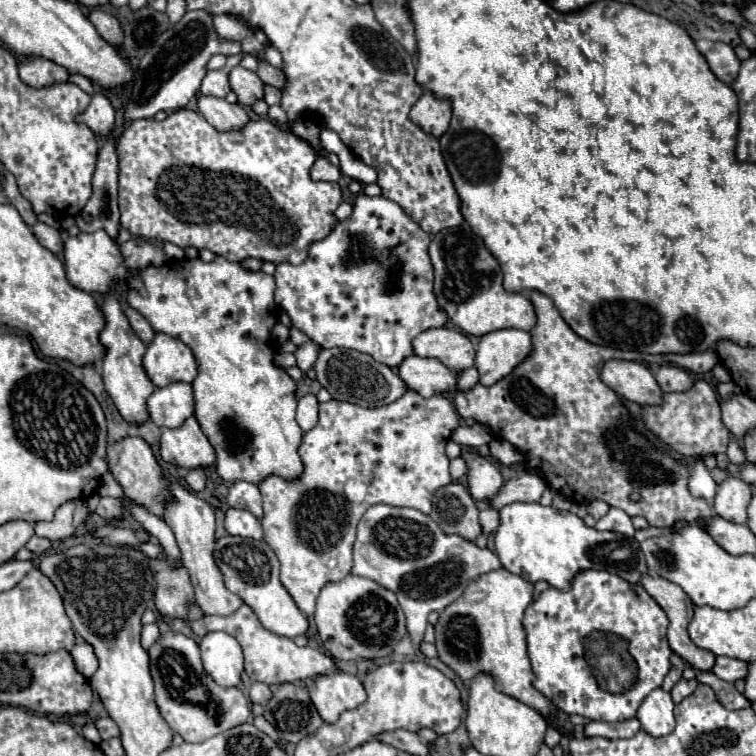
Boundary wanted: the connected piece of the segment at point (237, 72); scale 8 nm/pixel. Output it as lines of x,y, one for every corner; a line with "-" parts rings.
241,65
231,69
229,85
239,97
241,105
253,105
255,101
263,99
263,81
257,77
257,73
247,71

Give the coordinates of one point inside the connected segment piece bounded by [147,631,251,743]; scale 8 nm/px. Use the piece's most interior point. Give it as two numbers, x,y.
193,705

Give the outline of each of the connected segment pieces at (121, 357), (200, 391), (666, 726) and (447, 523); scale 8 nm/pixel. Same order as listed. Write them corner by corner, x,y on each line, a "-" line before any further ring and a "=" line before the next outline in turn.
109,291
109,295
105,297
105,301
101,303
101,313
105,317
105,327
99,333
99,341
105,347
105,355
103,355
103,381
105,381
105,389
111,395
113,403
117,405
119,413
129,421
139,425
141,421
145,421
147,415
147,397
153,393
155,385
149,381
141,359
145,355
145,343
133,333
133,329
129,327
127,317
121,311
119,301
113,297
113,293
=
217,257
211,263
203,263
201,259
181,259
181,261
167,261
161,267
149,267
149,269
141,269
139,277
143,281
143,289
145,293
139,293
135,289
129,289
127,293
127,303
137,309
157,333
165,333
171,335
175,339
181,339
195,355
197,361
197,377
193,379
191,387
193,387
193,397
195,397
195,419
199,421
205,437
209,439
209,443
215,449
215,469
219,473
219,477
223,481
251,481
251,483
259,483
261,479
269,477
269,475
281,475
287,479
295,479
301,475
303,471
303,463
301,457
297,453
301,439
303,439
303,431
295,421
295,407
297,407
297,397
295,397
295,381
273,363
273,349
271,349
271,329
277,323
277,307
273,301
273,291
275,291
275,279
271,275
265,275
263,271
247,271
243,269
239,263
227,261
225,257
=
653,689
637,709
637,719
641,723
641,729
647,731
653,737
669,735
675,729
675,717
673,717
673,701
671,695
663,689
=
451,483
433,495
431,517
437,525
441,525
443,533
453,533
465,537
467,541
475,541
481,535
477,515
479,509
475,501
459,483

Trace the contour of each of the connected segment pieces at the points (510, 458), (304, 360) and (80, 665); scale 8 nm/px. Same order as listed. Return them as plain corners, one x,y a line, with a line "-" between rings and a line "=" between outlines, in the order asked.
493,439
493,441
489,443
489,447
491,447
491,455
493,455
495,459
499,459
499,463
503,463
503,465
515,465
515,463
519,461
519,453
517,453
515,447
513,447
509,441
505,441
505,439
=
309,339
309,341
305,341
303,345
299,345
299,347
297,347
297,351
295,351
297,367
299,367
301,371
311,369
311,367
315,365
315,361
317,361
317,353
319,353
319,351
321,351
321,347
319,347
317,343
313,343
311,339
=
79,643
73,647
71,651
73,659
75,659
75,665
77,665
77,671
83,675
83,677
91,677
93,675
93,667
89,667
89,643

